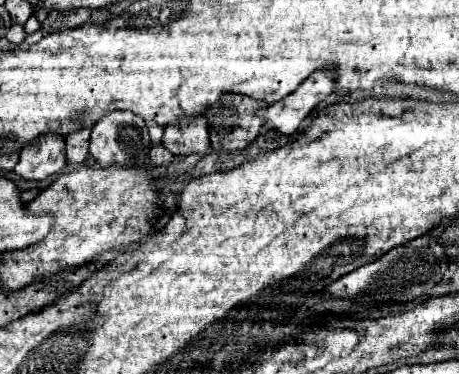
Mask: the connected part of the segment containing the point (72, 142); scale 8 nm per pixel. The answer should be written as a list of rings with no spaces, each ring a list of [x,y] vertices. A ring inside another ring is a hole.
[[[78,129],[76,133],[70,133],[66,137],[66,159],[68,163],[82,163],[90,151],[88,151],[88,141],[90,141],[92,129]]]

